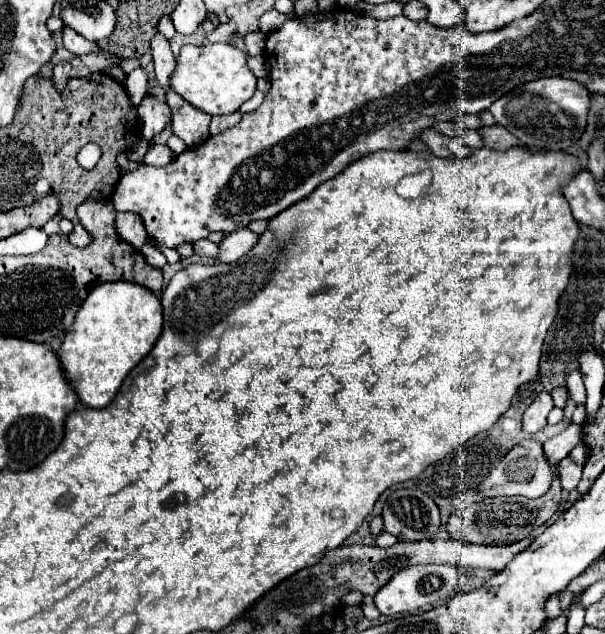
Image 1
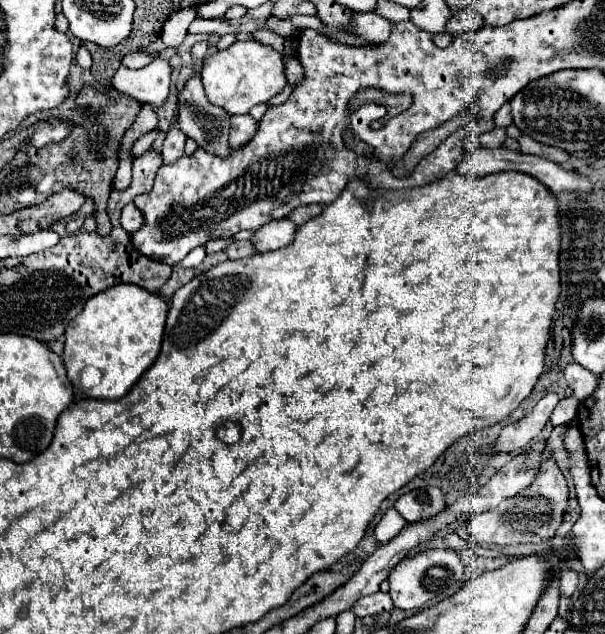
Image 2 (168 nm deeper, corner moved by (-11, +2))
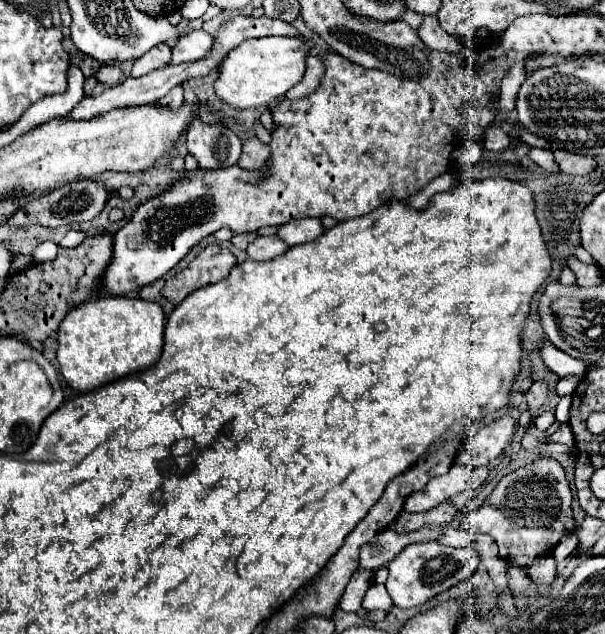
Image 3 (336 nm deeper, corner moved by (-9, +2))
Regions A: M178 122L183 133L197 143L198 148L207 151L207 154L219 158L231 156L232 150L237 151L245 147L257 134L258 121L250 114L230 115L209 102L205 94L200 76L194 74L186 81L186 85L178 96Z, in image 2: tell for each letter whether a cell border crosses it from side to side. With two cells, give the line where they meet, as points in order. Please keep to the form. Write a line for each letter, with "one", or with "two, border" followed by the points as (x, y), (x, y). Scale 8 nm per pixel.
A: two, border (231, 115), (229, 118), (230, 127), (227, 142), (232, 149)

